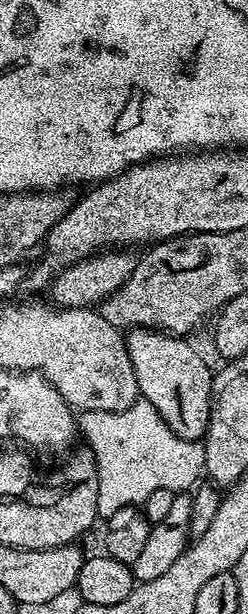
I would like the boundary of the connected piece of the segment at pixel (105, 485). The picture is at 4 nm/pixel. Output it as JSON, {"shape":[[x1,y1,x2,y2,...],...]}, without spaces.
{"shape":[[138,400,125,410,83,410,77,418,78,431,87,441,97,462,99,504,97,513,107,520,119,508,140,507,159,488,189,492,198,485,205,469,205,447,200,441,186,442,155,412,150,402]]}

